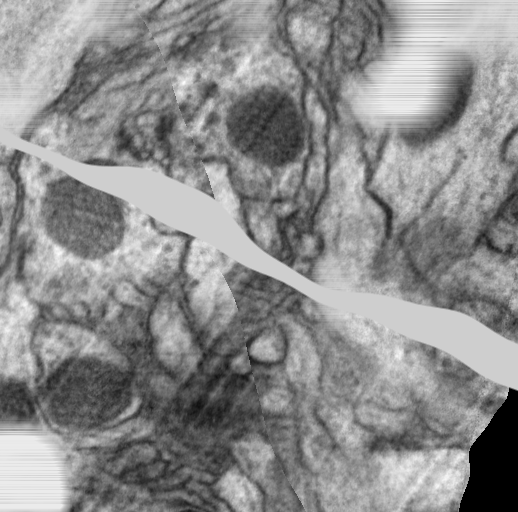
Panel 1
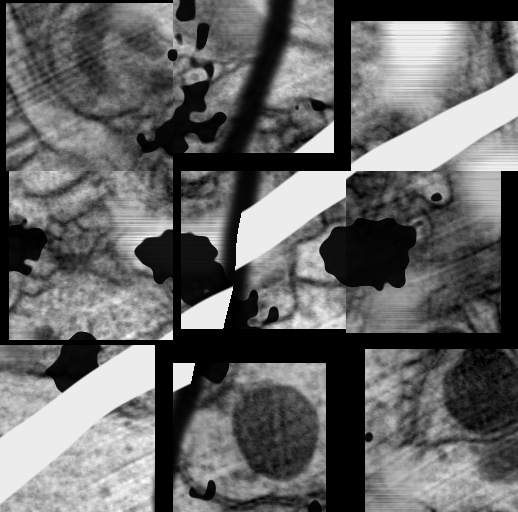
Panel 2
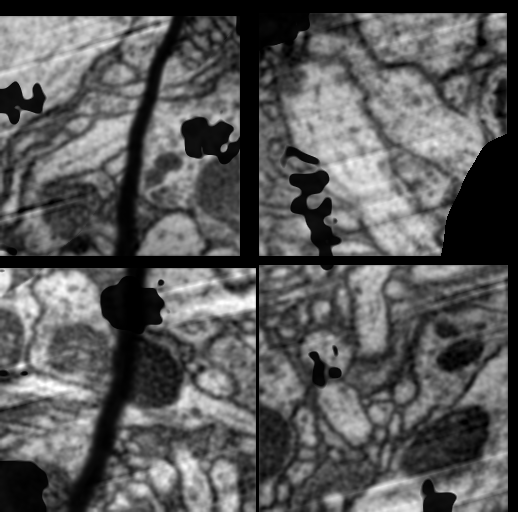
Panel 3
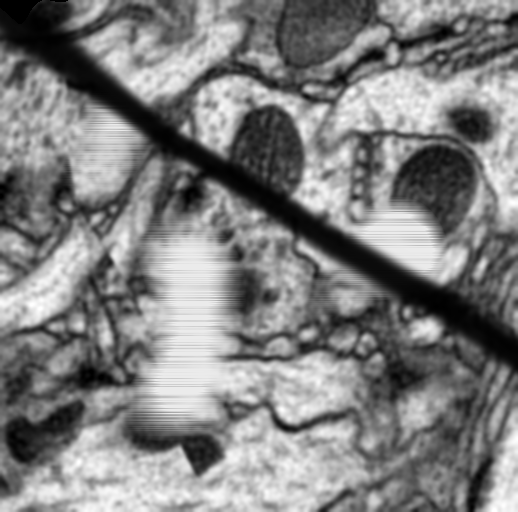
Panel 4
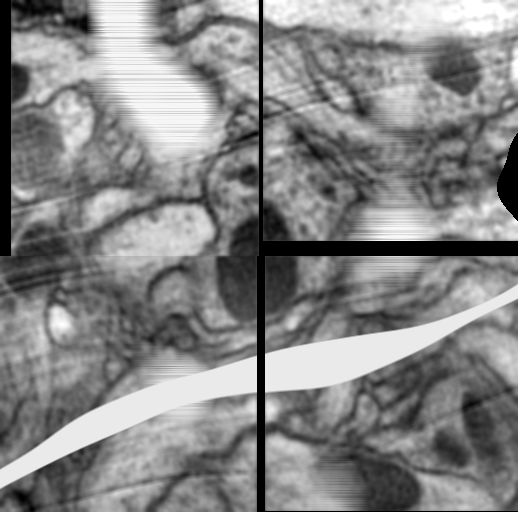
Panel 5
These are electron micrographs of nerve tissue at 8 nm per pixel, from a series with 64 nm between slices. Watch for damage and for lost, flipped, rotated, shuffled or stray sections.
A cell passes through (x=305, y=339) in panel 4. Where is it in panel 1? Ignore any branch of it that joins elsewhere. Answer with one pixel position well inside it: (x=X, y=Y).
(x=304, y=199)

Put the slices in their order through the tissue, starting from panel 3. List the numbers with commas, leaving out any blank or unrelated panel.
3, 5, 1, 2, 4

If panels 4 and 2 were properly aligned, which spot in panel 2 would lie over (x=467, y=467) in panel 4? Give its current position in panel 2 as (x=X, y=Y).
(x=488, y=69)

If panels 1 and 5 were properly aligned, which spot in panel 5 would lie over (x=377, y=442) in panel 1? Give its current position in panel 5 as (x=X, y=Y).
(x=25, y=494)

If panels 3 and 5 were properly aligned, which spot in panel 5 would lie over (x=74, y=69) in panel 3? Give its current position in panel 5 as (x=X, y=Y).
(x=305, y=13)

